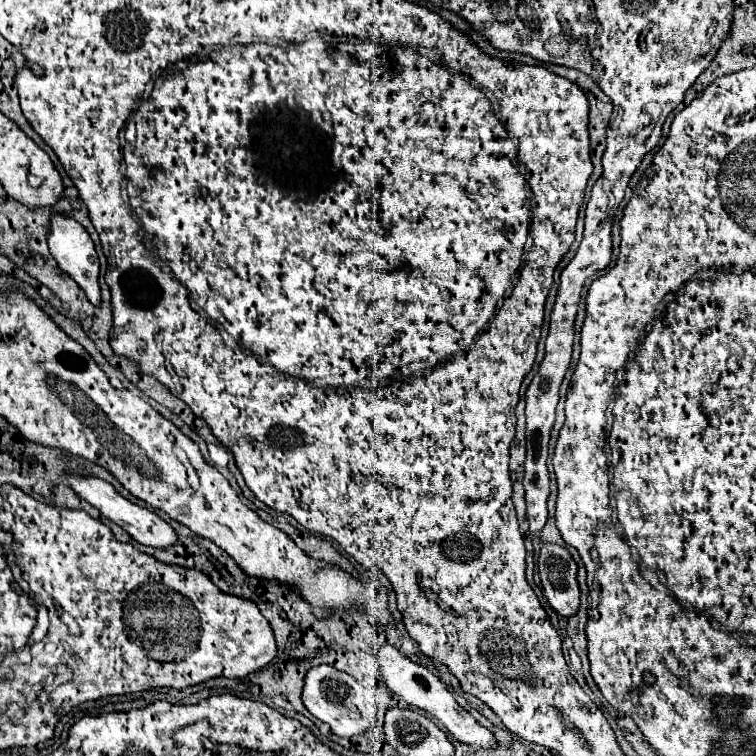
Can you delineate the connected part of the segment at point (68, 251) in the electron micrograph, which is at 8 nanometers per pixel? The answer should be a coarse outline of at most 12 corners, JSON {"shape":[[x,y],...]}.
{"shape":[[52,214],[48,248],[90,302],[100,302],[98,256],[86,228]]}

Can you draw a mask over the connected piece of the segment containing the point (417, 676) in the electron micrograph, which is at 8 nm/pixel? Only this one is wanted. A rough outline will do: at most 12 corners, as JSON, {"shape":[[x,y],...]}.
{"shape":[[380,646],[380,674],[464,744],[494,746],[428,668]]}

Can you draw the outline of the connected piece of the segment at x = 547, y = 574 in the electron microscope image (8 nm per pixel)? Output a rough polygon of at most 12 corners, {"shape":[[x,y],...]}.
{"shape":[[544,544],[538,556],[542,590],[560,616],[576,614],[576,562]]}

